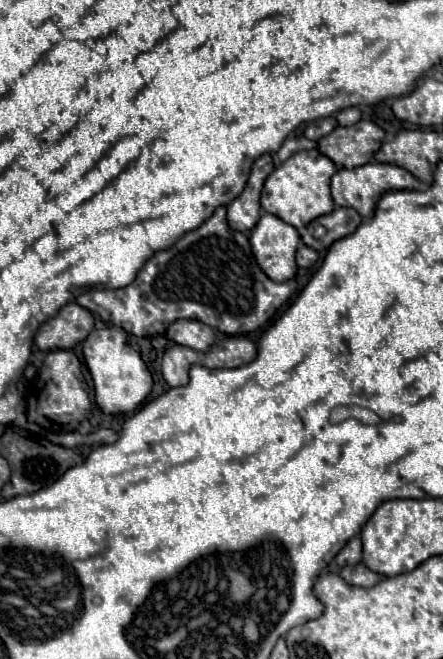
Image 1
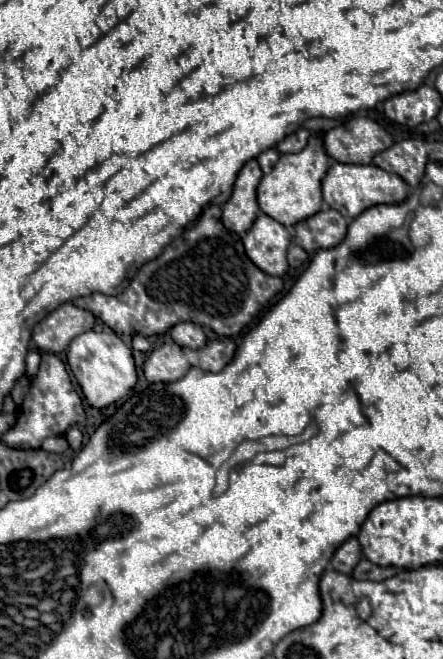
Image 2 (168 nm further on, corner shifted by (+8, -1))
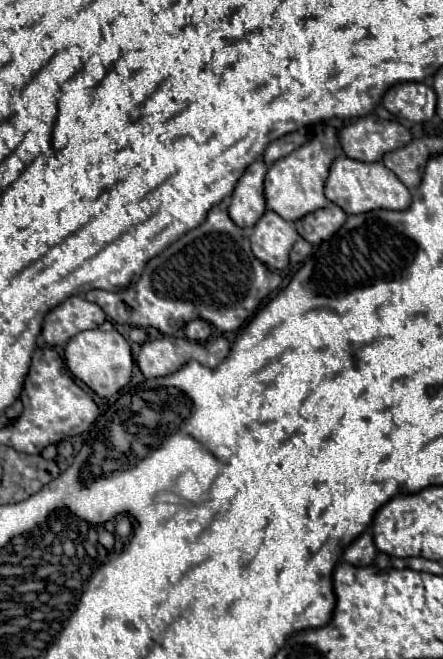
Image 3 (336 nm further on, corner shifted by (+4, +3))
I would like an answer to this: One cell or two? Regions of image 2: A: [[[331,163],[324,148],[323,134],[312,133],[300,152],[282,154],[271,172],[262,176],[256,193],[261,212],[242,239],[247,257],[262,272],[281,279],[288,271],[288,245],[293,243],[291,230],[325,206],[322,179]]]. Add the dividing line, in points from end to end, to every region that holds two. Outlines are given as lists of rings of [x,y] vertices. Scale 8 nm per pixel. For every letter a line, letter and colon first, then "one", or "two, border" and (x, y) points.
A: two, border (261, 212), (270, 215), (290, 230)

